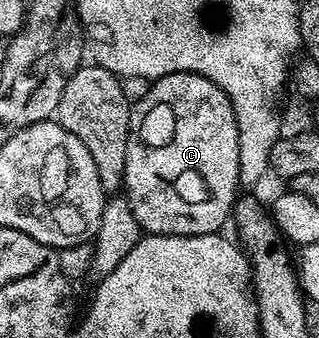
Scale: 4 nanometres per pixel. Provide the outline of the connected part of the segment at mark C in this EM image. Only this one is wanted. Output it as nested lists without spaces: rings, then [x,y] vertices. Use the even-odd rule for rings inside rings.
[[[172,73],[156,78],[153,85],[138,101],[132,102],[129,110],[129,142],[127,143],[127,167],[125,168],[124,196],[129,198],[131,211],[135,211],[135,219],[141,224],[146,234],[154,237],[190,237],[191,235],[207,235],[224,230],[226,221],[230,220],[233,206],[238,200],[237,181],[242,180],[241,164],[239,163],[239,127],[237,116],[231,107],[231,99],[211,79],[198,73]]]

